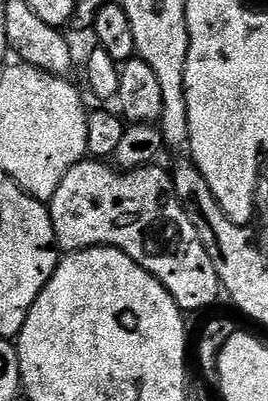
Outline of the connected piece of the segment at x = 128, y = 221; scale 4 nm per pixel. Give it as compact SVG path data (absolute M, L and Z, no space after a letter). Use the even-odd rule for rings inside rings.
M86 157L59 181L59 189L47 200L47 206L62 252L88 247L119 249L154 275L185 313L211 306L222 294L215 265L211 265L195 225L191 225L173 191L170 172L161 165L122 171L108 162Z

